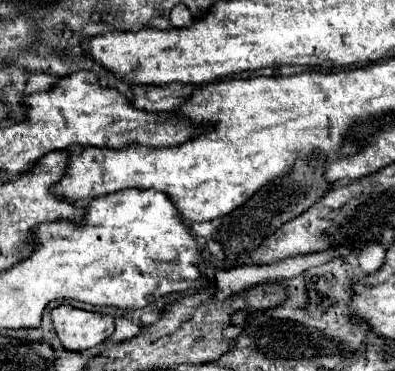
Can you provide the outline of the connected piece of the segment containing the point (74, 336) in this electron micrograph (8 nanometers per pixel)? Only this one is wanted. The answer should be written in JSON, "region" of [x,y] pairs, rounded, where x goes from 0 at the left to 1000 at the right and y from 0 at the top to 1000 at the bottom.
{"region":[[[154,822],[134,833],[129,854],[149,919],[175,946],[215,946],[246,935],[291,892],[286,854],[205,838],[180,822]]]}

